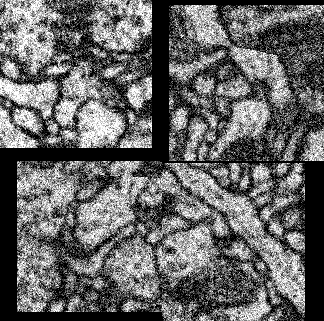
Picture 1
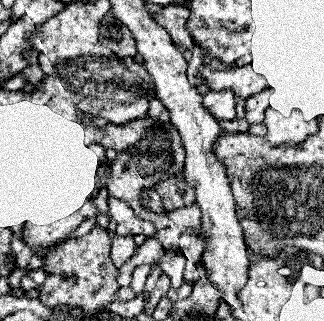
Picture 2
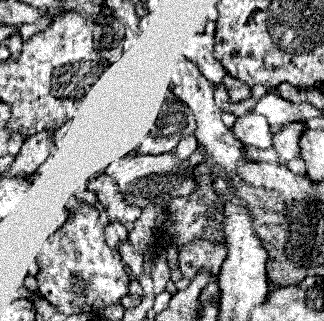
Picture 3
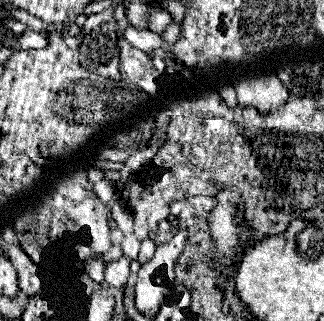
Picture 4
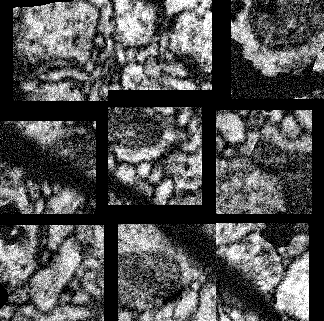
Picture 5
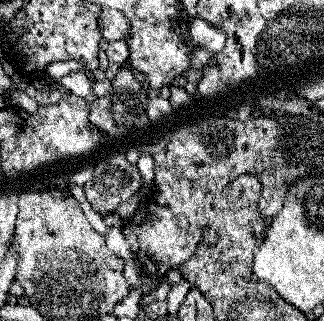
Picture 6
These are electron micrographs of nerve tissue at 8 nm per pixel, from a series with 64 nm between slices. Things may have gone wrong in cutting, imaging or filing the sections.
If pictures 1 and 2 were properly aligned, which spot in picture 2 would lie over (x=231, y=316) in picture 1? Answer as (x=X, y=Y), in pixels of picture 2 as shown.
(x=104, y=107)

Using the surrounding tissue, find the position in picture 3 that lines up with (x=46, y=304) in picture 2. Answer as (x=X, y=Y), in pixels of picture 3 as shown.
(x=46, y=293)

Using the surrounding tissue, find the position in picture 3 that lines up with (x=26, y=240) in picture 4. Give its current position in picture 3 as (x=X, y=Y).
(x=47, y=289)

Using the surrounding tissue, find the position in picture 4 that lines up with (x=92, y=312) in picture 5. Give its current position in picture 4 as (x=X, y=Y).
(x=20, y=262)

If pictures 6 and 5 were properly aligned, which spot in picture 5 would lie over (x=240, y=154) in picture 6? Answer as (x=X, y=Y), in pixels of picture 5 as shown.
(x=252, y=204)

